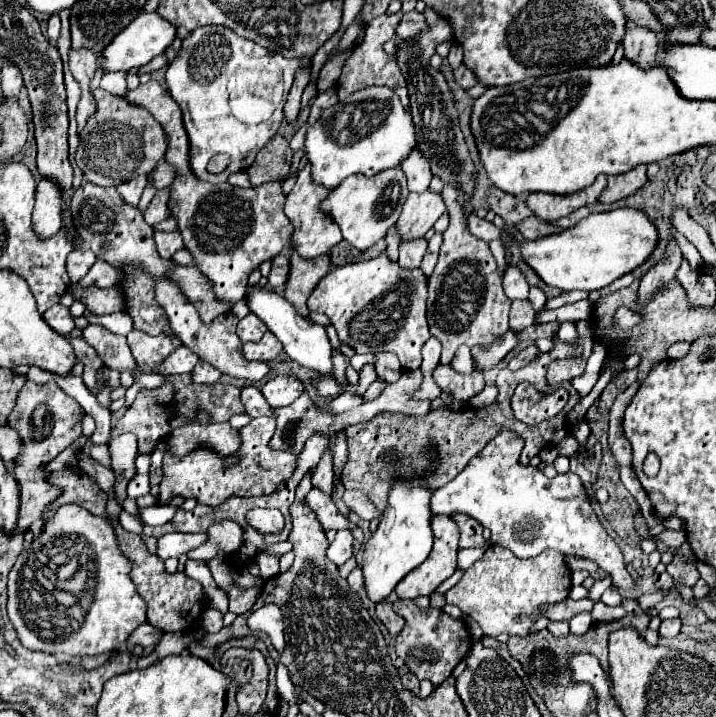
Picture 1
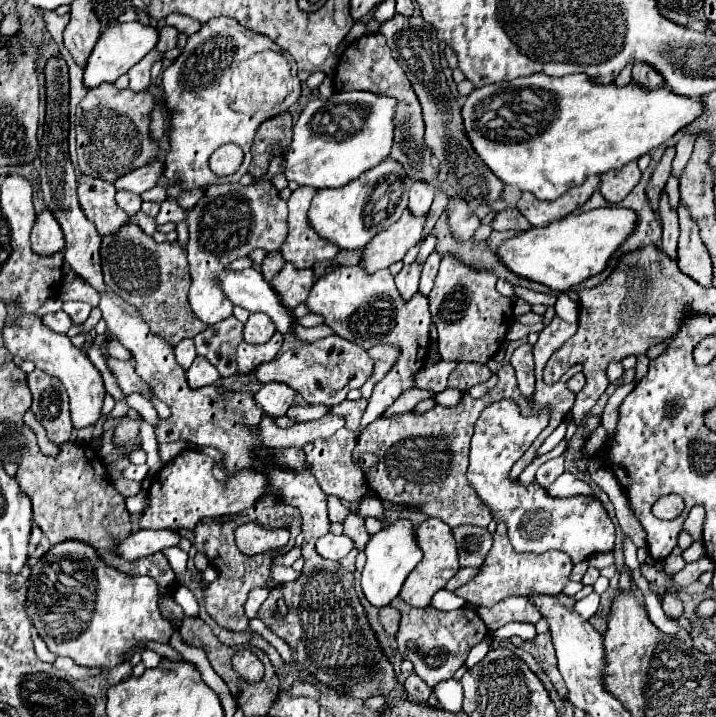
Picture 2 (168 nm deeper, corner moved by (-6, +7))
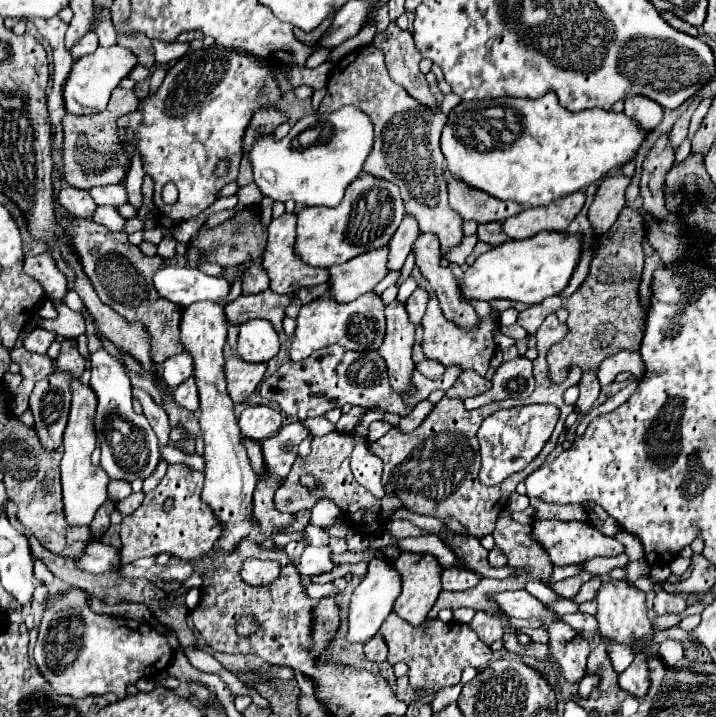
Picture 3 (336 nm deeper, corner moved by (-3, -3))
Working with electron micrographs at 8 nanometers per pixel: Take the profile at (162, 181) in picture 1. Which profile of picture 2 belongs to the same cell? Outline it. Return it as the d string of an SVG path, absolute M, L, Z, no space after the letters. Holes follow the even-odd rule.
M155 160L141 168L135 168L131 174L125 174L113 182L115 190L125 190L133 194L143 194L145 190L153 188L157 180L163 176L163 162Z

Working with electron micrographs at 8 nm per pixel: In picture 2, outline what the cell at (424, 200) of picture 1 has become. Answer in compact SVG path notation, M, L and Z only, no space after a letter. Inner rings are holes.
M405 210L403 216L393 226L377 234L363 248L363 254L361 254L363 268L371 274L403 260L405 252L421 240L423 224L425 224L425 218L415 218L409 210Z

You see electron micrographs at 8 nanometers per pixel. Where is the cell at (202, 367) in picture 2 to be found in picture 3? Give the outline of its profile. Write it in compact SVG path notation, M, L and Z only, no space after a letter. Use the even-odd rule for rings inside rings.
M192 376L174 390L174 400L178 406L182 406L190 412L198 410L200 400L198 400L198 392L196 392L196 380L192 380Z

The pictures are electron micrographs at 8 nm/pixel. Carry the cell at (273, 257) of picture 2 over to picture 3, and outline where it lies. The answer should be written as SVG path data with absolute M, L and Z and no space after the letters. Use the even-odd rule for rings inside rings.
M262 264L248 266L248 270L242 276L242 290L248 294L258 294L258 292L264 292L266 288L270 288L270 284L268 284L268 274L264 272L264 266Z

